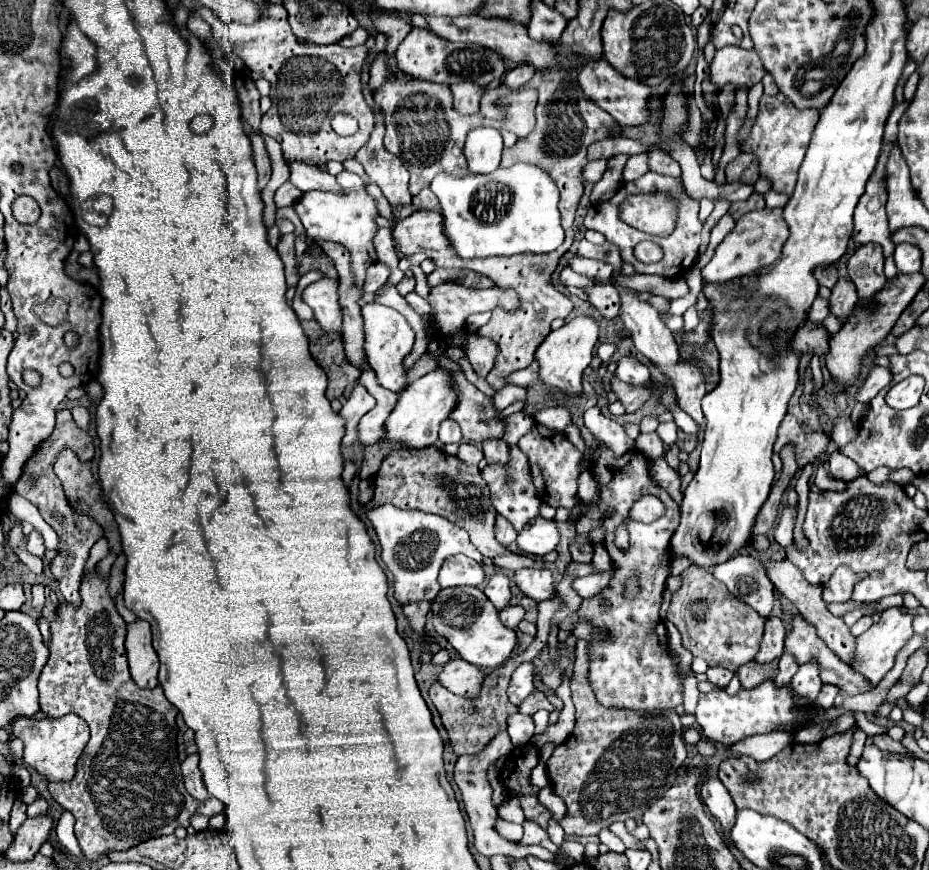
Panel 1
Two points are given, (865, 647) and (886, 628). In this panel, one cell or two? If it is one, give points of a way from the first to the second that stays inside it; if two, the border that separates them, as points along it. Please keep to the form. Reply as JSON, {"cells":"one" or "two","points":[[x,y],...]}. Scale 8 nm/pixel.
{"cells":"one","points":[[876,640]]}

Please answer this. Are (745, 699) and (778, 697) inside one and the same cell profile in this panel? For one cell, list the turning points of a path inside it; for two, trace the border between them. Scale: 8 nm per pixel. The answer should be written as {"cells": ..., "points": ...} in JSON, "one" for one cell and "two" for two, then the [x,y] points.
{"cells":"one","points":[[760,704]]}

